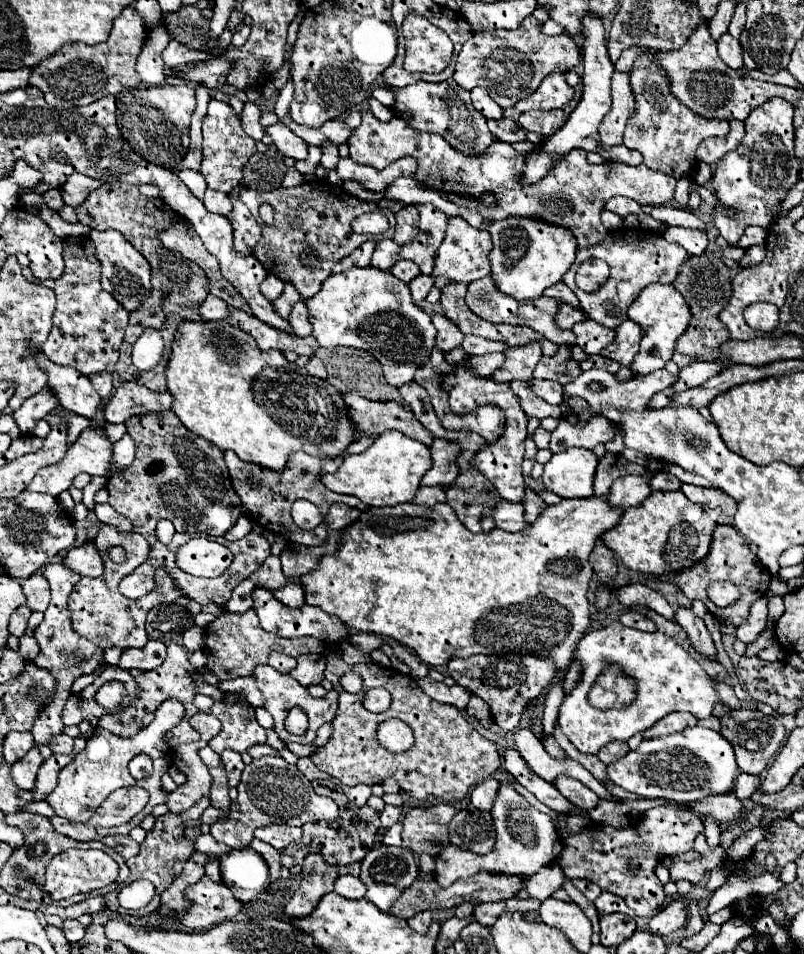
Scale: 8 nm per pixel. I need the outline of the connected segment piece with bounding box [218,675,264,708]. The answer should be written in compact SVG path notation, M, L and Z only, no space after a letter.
M252 675L222 681L222 683L218 683L218 689L220 689L220 691L232 691L232 693L243 693L245 699L254 708L262 707L264 705L264 697L258 689Z

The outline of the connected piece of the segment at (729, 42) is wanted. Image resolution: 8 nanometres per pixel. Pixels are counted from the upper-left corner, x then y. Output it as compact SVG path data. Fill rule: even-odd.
M724 33L718 39L718 53L720 53L722 61L728 67L732 67L732 69L744 67L744 63L742 63L742 47L740 47L738 39L734 39L730 33Z

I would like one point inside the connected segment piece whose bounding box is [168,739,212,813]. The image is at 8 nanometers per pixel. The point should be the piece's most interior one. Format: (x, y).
(185, 757)

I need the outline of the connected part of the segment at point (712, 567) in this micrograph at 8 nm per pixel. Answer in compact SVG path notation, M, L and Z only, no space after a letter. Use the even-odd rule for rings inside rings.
M718 525L714 535L712 535L712 545L710 545L710 553L694 567L686 569L684 573L680 573L680 577L674 579L674 583L686 593L686 597L690 599L700 599L706 603L706 607L710 609L710 613L714 613L718 619L730 619L736 627L742 625L746 621L746 615L750 613L748 607L752 601L756 601L758 597L766 595L768 591L768 583L770 583L770 573L766 567L760 565L760 561L756 559L756 555L750 551L746 539L742 535L736 533L734 527L730 525ZM712 581L730 581L738 587L740 591L740 599L732 605L732 609L728 611L728 607L716 607L708 595L706 589Z

